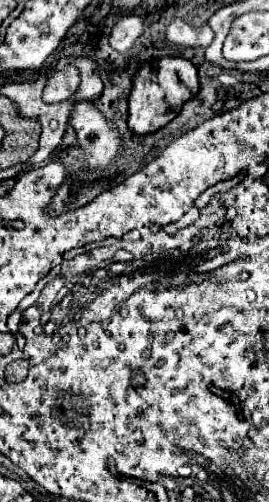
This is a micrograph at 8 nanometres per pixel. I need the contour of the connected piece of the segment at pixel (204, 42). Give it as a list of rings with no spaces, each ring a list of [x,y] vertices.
[[[175,19],[169,27],[167,27],[167,39],[171,43],[183,45],[183,47],[191,47],[191,49],[207,49],[213,41],[213,31],[209,29],[199,29],[199,27],[191,27],[181,19]]]

